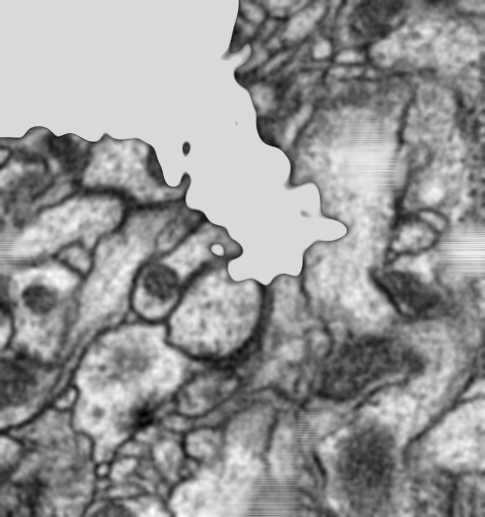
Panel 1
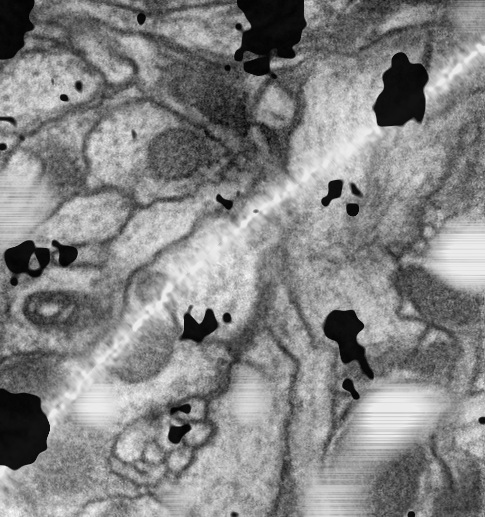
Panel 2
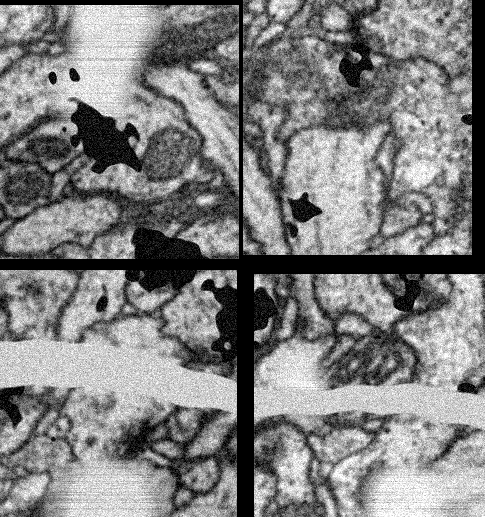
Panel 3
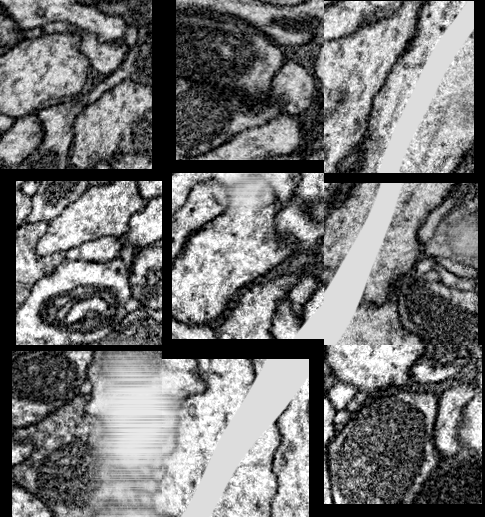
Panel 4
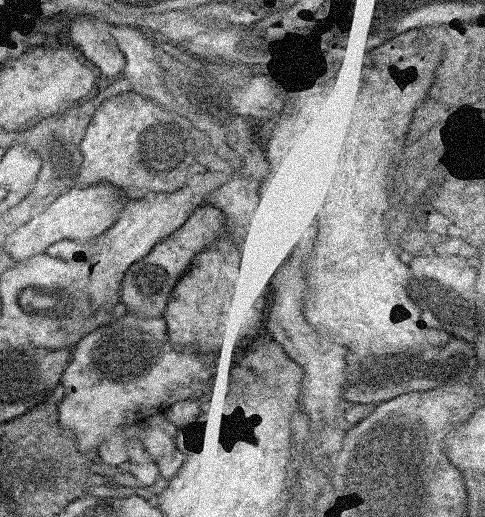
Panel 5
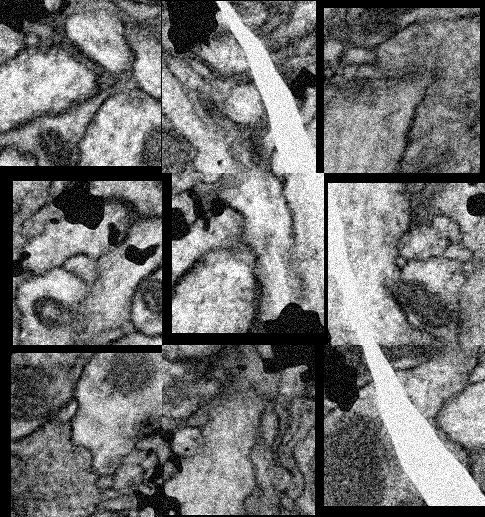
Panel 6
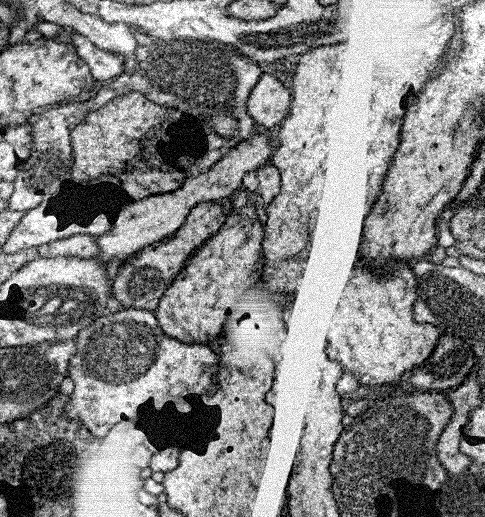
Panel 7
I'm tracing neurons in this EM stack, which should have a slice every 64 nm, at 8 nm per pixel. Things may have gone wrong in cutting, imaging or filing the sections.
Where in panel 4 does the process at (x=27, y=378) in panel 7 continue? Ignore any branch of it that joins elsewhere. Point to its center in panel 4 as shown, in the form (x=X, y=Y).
(x=37, y=384)

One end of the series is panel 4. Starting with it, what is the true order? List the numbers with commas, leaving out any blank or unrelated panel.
4, 7, 2, 5, 6, 1, 3

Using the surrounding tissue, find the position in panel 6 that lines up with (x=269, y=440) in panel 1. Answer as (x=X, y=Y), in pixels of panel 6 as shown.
(x=254, y=441)

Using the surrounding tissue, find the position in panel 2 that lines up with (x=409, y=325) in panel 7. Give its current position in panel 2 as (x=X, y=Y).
(x=394, y=318)

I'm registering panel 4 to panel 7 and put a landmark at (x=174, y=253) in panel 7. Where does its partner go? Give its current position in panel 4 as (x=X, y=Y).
(x=176, y=237)

